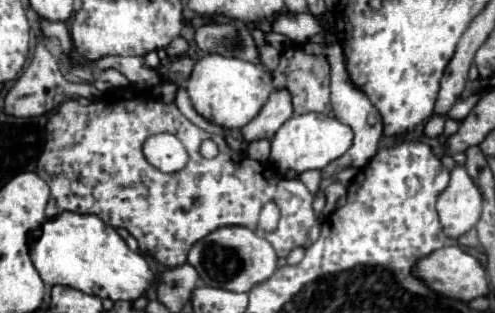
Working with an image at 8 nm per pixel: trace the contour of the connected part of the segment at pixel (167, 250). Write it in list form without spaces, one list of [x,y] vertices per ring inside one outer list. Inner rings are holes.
[[[120,88],[96,102],[90,102],[88,106],[82,106],[78,100],[66,100],[48,120],[46,132],[46,148],[38,160],[38,174],[48,182],[52,198],[46,206],[46,218],[52,220],[62,212],[96,214],[112,228],[126,228],[138,240],[142,254],[156,254],[152,258],[168,268],[184,264],[190,246],[216,228],[246,226],[250,230],[256,230],[260,210],[266,202],[276,202],[276,206],[280,208],[278,228],[274,232],[268,232],[266,236],[280,258],[286,258],[298,246],[306,246],[308,230],[316,224],[316,212],[312,208],[314,196],[298,178],[284,178],[276,172],[270,172],[268,180],[260,162],[232,152],[220,134],[206,132],[192,124],[188,118],[184,118],[176,104],[164,104],[152,96],[140,96],[138,92]],[[160,132],[170,132],[178,136],[180,142],[186,146],[190,160],[184,170],[164,174],[146,162],[142,154],[142,144],[148,136]],[[206,138],[212,138],[220,150],[218,156],[212,160],[202,158],[198,152],[202,140]]]

